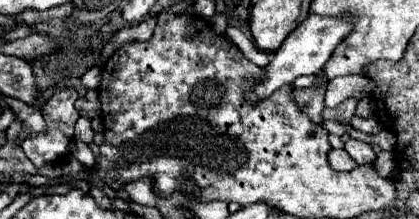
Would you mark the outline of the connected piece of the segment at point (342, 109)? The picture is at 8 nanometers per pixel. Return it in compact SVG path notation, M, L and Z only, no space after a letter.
M346 99L346 101L342 101L338 107L334 107L334 109L324 109L324 113L322 113L322 117L324 119L334 119L334 121L338 121L338 123L344 123L344 125L350 125L350 119L354 117L354 111L356 111L356 103L358 103L358 99Z

